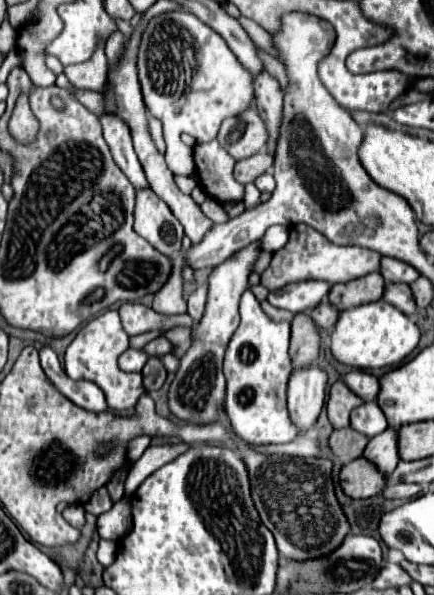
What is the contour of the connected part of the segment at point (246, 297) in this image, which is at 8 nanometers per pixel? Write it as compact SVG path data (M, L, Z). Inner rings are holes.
M249 289L241 297L239 313L241 323L229 341L223 365L227 377L225 413L231 429L245 443L253 445L289 443L299 435L287 415L287 381L291 375L291 359L287 351L291 325L271 321Z

